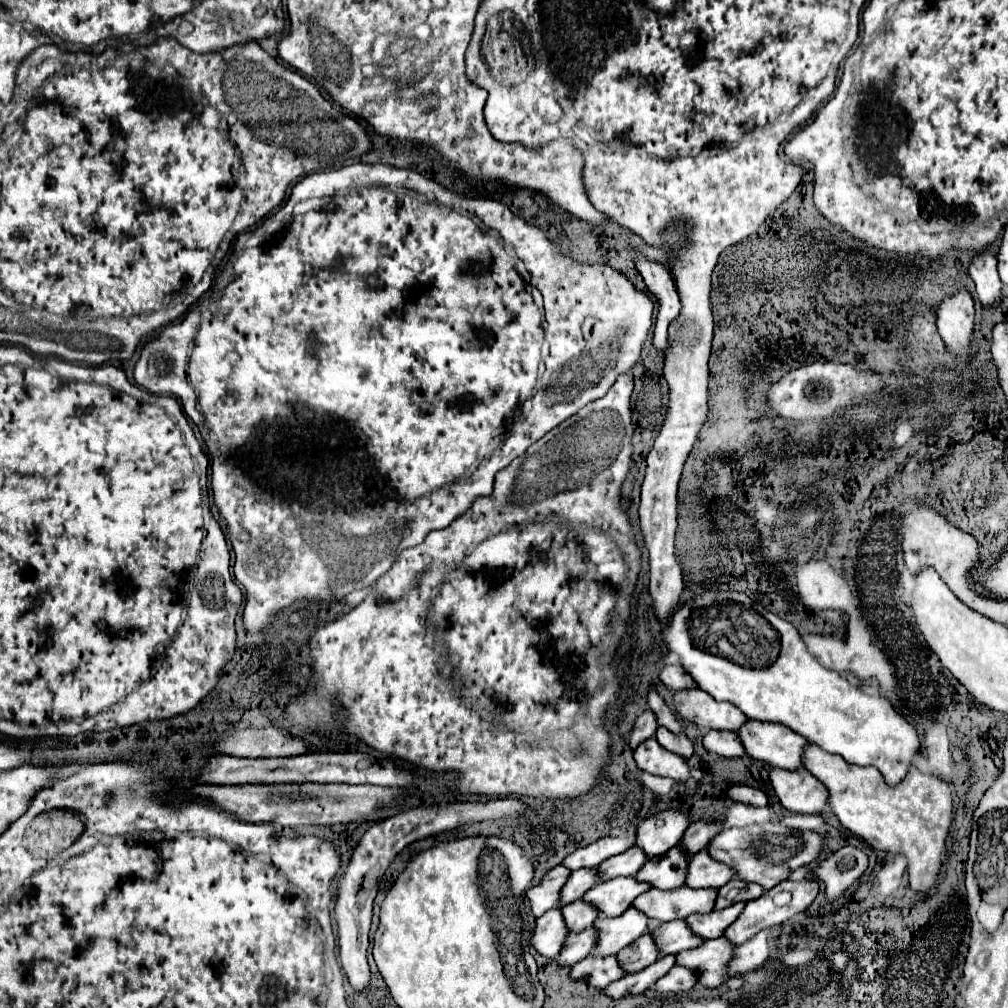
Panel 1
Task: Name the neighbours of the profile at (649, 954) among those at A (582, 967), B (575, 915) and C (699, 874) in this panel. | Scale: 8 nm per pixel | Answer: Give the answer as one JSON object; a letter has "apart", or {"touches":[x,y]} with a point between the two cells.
{"A":{"touches":[618,964]},"B":"apart","C":"apart"}

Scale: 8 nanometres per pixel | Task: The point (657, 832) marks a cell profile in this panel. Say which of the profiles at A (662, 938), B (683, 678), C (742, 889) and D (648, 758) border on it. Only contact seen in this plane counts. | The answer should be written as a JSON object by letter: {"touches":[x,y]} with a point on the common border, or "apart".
{"A":"apart","B":"apart","C":"apart","D":"apart"}

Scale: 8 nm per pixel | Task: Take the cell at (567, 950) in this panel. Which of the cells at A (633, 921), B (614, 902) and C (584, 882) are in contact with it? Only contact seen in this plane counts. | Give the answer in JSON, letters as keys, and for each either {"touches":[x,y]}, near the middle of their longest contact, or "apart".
{"A":{"touches":[595,939]},"B":"apart","C":"apart"}

